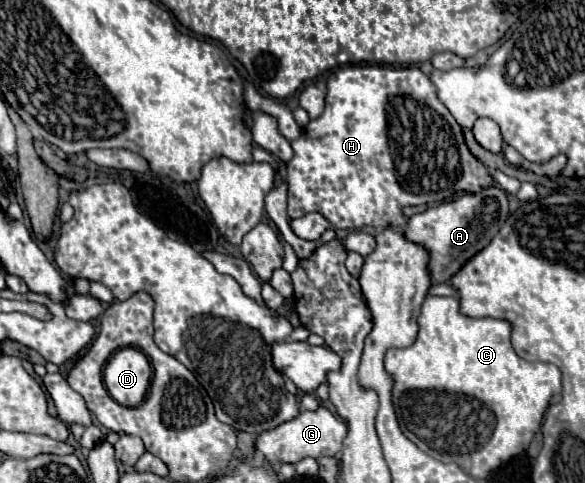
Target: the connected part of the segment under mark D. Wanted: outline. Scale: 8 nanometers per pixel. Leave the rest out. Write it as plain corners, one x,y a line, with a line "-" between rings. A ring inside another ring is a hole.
121,347
113,353
113,361
105,365
103,381
117,403
125,407
137,407
145,401
151,375
151,363
141,349

